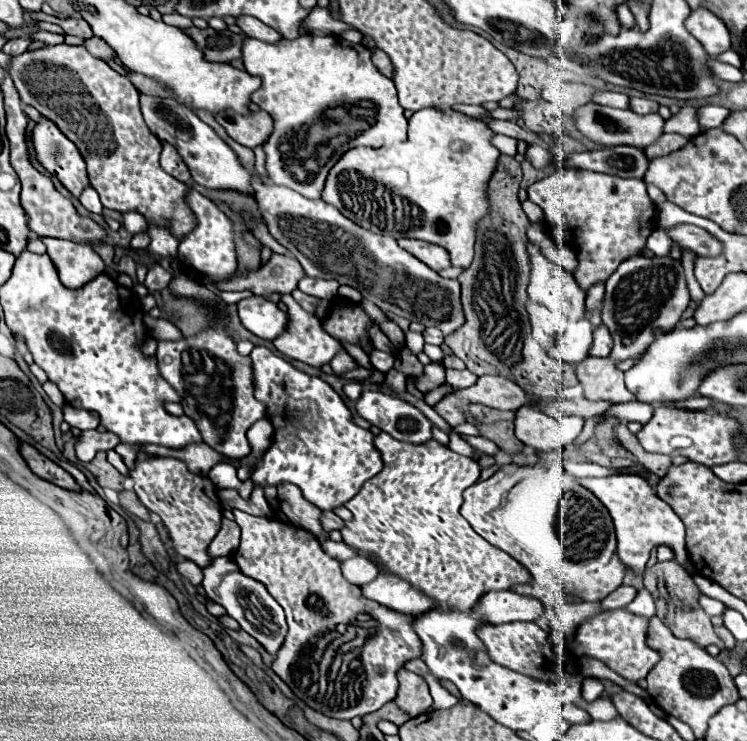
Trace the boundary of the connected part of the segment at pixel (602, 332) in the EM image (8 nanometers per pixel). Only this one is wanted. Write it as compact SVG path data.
M603 325L593 327L591 355L593 357L607 357L611 353L611 347L613 347L613 339L611 339L611 333L607 331L607 327L603 327Z

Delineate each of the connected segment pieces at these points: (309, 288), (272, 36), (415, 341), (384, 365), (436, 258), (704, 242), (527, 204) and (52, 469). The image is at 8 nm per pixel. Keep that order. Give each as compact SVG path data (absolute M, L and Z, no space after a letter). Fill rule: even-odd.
M303 277L299 281L299 289L307 295L319 297L319 299L333 299L337 295L337 281L331 279L313 279L313 277Z
M237 17L237 25L241 27L241 31L247 37L259 39L259 41L267 41L267 43L277 43L283 39L283 35L279 35L279 31L275 31L273 27L267 27L263 21L255 19L255 17Z
M405 331L405 345L413 351L413 353L419 353L423 351L423 335L421 333L413 333L413 331Z
M371 349L369 351L369 359L371 359L371 363L373 363L373 367L377 369L377 371L381 371L381 373L387 373L389 369L391 369L391 357L387 355L387 353L381 353L381 351L377 351L377 349Z
M399 239L399 245L403 249L407 249L409 253L413 253L417 259L421 259L425 265L429 265L435 271L451 267L451 257L439 245L433 245L433 243L427 243L427 241L419 241L419 239Z
M677 225L673 229L667 229L667 233L681 247L689 247L703 257L715 257L719 255L719 251L723 251L723 243L719 243L719 239L695 225Z
M527 199L522 203L522 209L531 222L539 223L543 221L544 214L542 209L530 200Z
M23 443L21 445L21 453L23 453L27 465L31 467L31 471L35 475L39 475L41 479L45 479L45 481L49 481L49 483L53 483L57 487L63 487L67 491L75 491L75 493L81 491L81 487L77 485L77 481L65 469L61 469L57 463L53 463L45 455L41 455L35 447Z

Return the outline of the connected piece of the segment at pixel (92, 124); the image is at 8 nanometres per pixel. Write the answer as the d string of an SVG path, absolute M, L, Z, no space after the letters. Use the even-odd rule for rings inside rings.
M51 45L41 47L35 51L25 51L23 55L17 55L11 59L9 65L13 83L21 95L21 99L27 105L33 105L43 117L51 119L81 151L85 163L91 187L99 193L99 199L103 207L115 209L119 213L125 211L139 211L147 215L145 219L149 223L169 225L171 231L181 239L195 227L195 217L189 211L189 207L183 201L183 195L187 193L187 185L165 173L159 165L159 153L161 153L161 141L151 135L147 125L143 123L141 111L139 111L139 91L135 85L125 77L119 75L113 67L109 67L105 61L93 57L85 47L77 45Z

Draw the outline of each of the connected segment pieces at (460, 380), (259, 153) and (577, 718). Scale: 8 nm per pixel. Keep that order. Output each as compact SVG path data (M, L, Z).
M447 369L447 371L445 371L445 377L447 377L447 385L457 387L457 389L461 389L461 387L471 387L471 385L477 381L477 375L473 375L473 373L467 371L467 369L463 369L463 371L459 371L459 369Z
M264 144L257 146L253 151L255 154L255 164L254 168L255 171L260 177L261 182L268 184L270 182L270 179L268 178L268 174L265 168L265 159L266 155L263 150Z
M565 705L565 707L563 707L563 717L565 717L571 725L573 725L573 723L585 723L585 721L589 719L587 711L583 711L583 709L575 707L575 705Z

